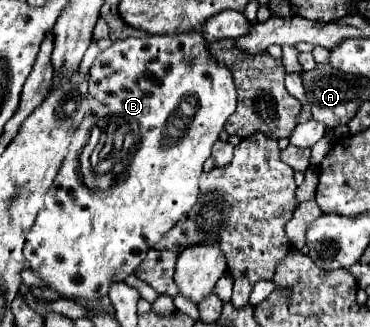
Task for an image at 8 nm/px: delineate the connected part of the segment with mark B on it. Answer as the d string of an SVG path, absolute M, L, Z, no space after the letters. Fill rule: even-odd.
M202 30L114 40L108 50L96 56L90 68L88 112L72 136L66 160L52 188L46 192L44 210L38 212L34 228L26 238L24 256L34 274L48 282L60 296L76 296L86 302L106 296L112 282L122 282L126 276L134 274L146 252L196 204L202 164L210 158L210 150L234 108L236 88L232 72L226 64L214 60ZM104 122L116 124L120 134L130 134L138 146L128 166L114 176L110 188L92 190L82 182L78 158L90 138L90 130Z

